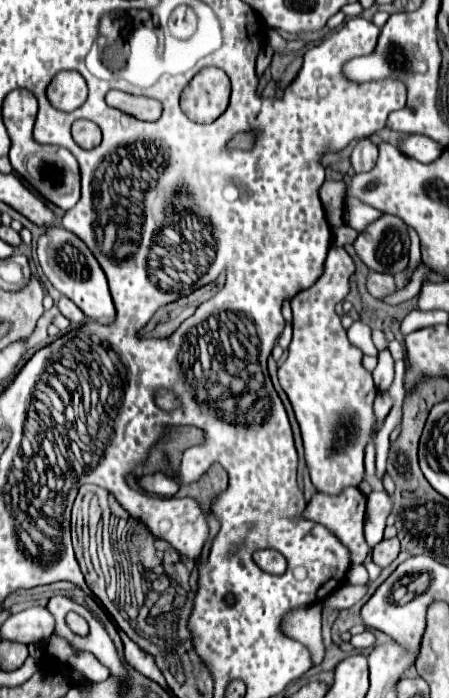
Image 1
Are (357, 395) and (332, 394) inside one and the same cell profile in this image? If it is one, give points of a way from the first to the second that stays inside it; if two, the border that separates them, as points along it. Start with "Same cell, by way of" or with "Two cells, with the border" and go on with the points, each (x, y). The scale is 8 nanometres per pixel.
Same cell, by way of (345, 398)

